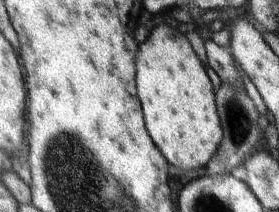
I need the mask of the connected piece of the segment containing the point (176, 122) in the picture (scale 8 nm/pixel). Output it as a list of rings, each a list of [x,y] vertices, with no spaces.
[[[170,25],[156,26],[149,32],[147,39],[138,45],[135,62],[136,88],[149,136],[153,138],[155,146],[173,166],[183,168],[183,170],[203,168],[217,152],[223,136],[221,121],[219,114],[217,114],[217,106],[215,106],[215,93],[211,80],[207,76],[206,68],[193,51],[185,34]]]

